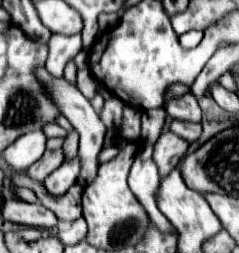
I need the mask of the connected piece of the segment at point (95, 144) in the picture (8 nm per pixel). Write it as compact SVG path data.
M37 69L37 77L43 81L45 85L45 91L47 95L51 95L51 99L57 103L57 107L61 109L61 113L71 121L71 125L75 127L75 131L79 133L79 157L81 157L81 173L79 173L79 185L85 187L91 183L91 179L95 179L97 175L97 157L99 157L99 151L101 151L101 127L103 127L103 121L97 117L97 113L93 111L91 103L81 95L81 91L73 85L73 83L67 83L65 79L57 79L53 75L49 75L49 71L45 69Z

